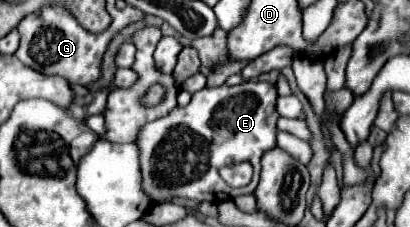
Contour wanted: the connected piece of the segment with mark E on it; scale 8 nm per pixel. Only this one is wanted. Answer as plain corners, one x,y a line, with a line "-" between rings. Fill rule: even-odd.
249,80
241,86
219,86
195,92
187,106
173,108
167,116
141,126
137,134
143,192
153,204
169,198
187,198
197,202
223,202
239,194
251,194
259,182
261,156
275,146
277,130
277,90
275,84
-
251,162
253,180
245,188
229,188
219,176
219,168

